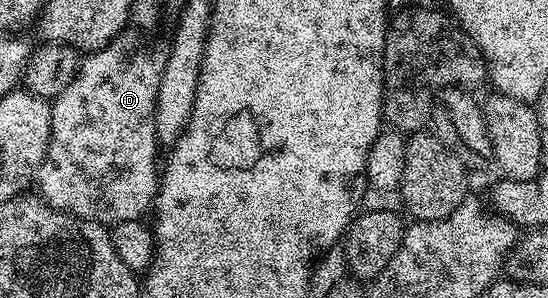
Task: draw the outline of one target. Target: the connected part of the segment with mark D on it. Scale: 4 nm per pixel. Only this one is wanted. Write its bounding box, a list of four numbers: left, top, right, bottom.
[35,31,162,227]

